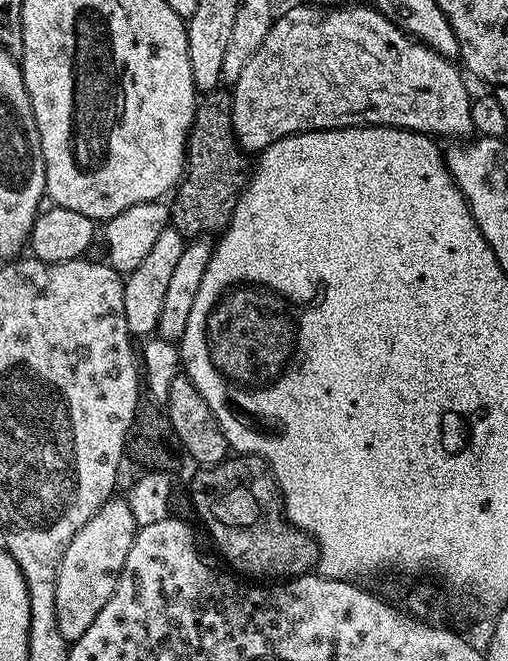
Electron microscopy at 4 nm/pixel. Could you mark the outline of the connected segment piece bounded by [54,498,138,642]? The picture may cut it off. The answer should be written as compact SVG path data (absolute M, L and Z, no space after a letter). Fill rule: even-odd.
M113 498L102 505L78 534L74 534L70 546L66 546L66 554L62 554L58 586L54 586L54 610L58 610L58 630L62 630L62 638L69 642L82 638L94 618L98 618L102 606L110 602L137 531L138 525L127 499Z

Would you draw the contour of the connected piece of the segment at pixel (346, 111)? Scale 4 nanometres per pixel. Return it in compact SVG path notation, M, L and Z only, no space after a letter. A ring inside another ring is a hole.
M296 4L273 19L266 38L262 38L262 46L252 52L250 62L238 74L238 82L231 85L230 99L232 102L232 129L236 141L248 154L259 154L265 148L282 138L292 136L296 132L318 132L322 128L363 128L365 126L387 126L405 128L407 132L423 132L425 136L456 136L452 138L468 138L473 135L470 122L470 106L472 96L468 92L468 84L464 81L465 73L455 68L449 57L438 54L433 48L425 46L421 40L409 36L400 25L390 22L375 7L368 8L315 8L312 4Z

